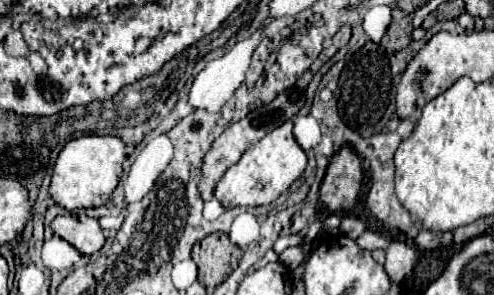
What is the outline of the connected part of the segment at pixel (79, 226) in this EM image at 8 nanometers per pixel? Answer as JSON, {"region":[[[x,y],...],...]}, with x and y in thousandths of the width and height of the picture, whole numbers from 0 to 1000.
{"region":[[[166,712],[113,732],[105,746],[105,780],[121,807],[142,820],[162,861],[174,861],[174,868],[194,861],[211,834],[211,814],[215,814],[198,746],[174,732]]]}

